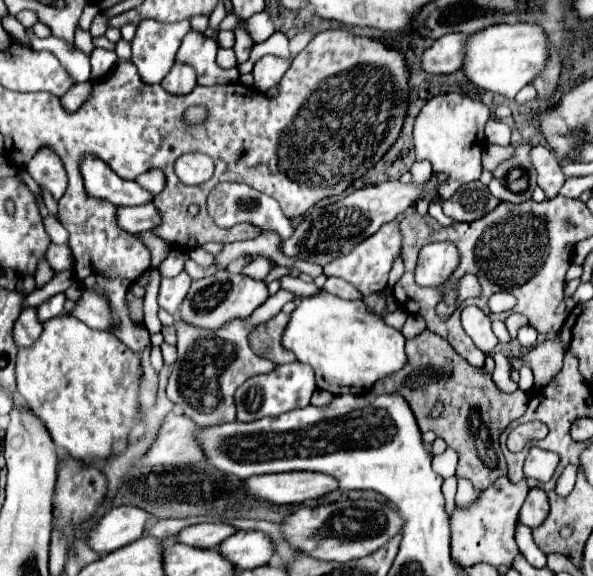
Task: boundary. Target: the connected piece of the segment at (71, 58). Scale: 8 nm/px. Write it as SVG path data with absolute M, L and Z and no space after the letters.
M30 30L26 31L30 45L34 50L50 50L58 58L66 73L76 81L88 81L90 79L90 63L88 55L82 53L76 45L70 45L68 41L54 36L45 39L38 38Z

